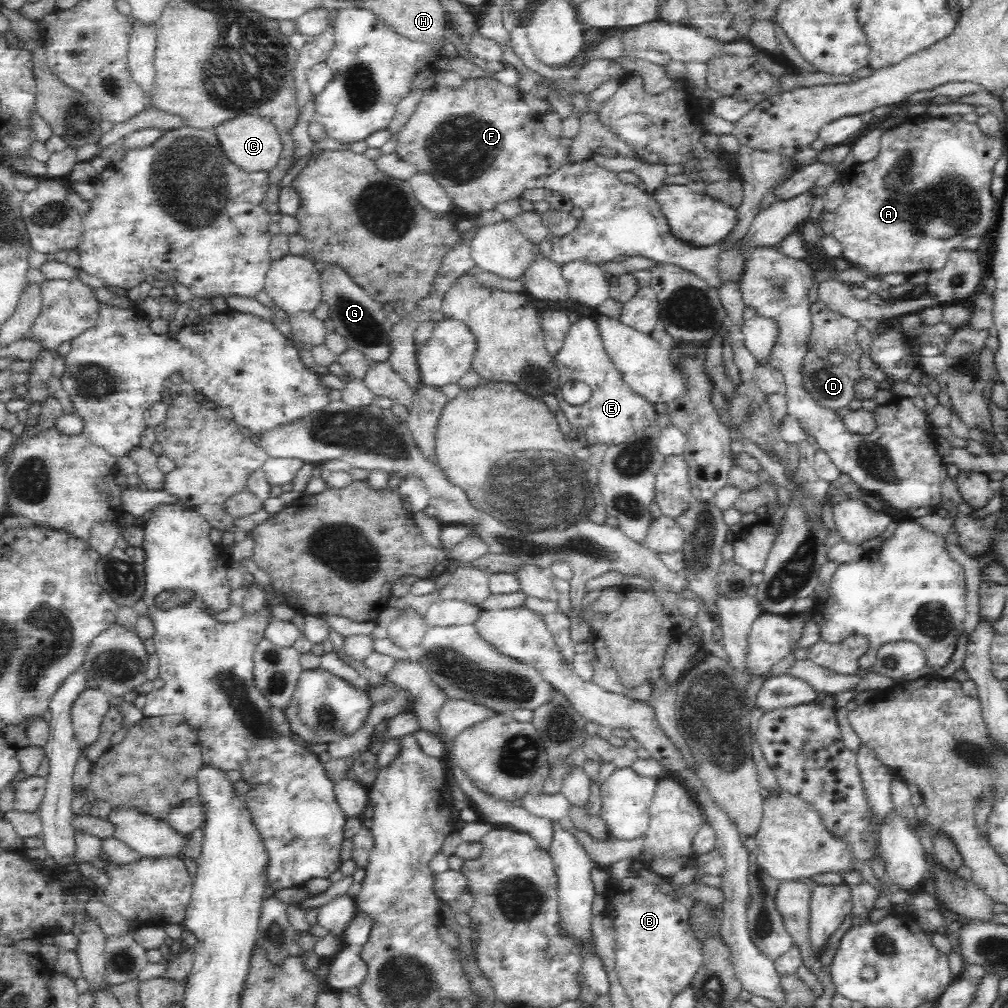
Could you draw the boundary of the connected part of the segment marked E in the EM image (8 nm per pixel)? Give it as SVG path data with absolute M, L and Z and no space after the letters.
M579 317L572 323L566 331L566 337L560 350L553 358L556 369L560 374L561 386L570 381L582 380L591 387L591 398L581 406L572 406L565 402L563 394L557 392L559 410L563 417L574 430L580 430L584 438L592 444L605 444L606 446L616 446L618 443L626 441L636 431L646 429L650 426L660 412L660 408L652 405L646 398L634 393L622 381L620 373L604 348L602 338L592 317Z

